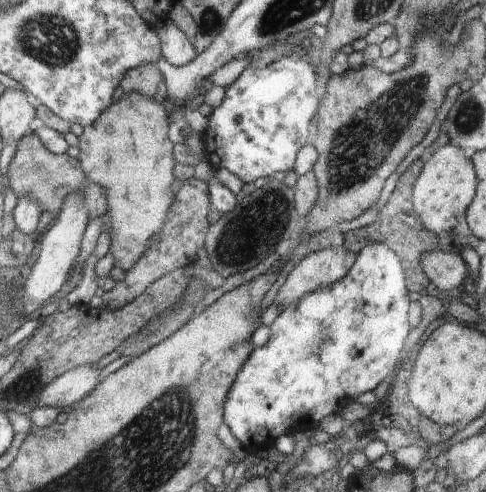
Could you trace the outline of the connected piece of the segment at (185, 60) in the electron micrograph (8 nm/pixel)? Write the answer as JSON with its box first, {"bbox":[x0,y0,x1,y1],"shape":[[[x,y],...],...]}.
{"bbox":[156,21,198,66],"shape":[[[173,21],[160,22],[156,27],[163,46],[163,56],[174,66],[188,66],[198,56],[196,44]]]}

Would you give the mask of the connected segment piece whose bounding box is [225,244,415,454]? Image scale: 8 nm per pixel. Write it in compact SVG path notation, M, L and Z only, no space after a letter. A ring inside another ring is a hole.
M372 244L372 246L366 246L358 254L358 258L355 258L352 268L348 270L348 274L344 278L340 278L338 282L334 282L332 286L328 286L324 290L316 290L312 294L306 294L294 305L286 307L270 326L271 333L265 345L256 347L249 354L244 368L237 374L233 390L230 392L230 400L226 405L226 423L245 450L249 454L257 454L262 449L275 447L279 436L290 435L299 431L314 433L318 430L318 426L322 426L322 422L326 422L326 418L330 418L330 414L341 413L342 409L349 403L358 402L358 398L362 398L364 392L375 392L378 390L378 386L382 386L382 382L386 382L386 378L390 378L390 374L394 376L396 374L394 370L398 370L399 362L402 362L401 352L408 350L406 338L408 338L410 330L415 328L414 322L410 322L411 302L410 290L406 286L406 276L404 276L400 258L394 251L388 250L386 246Z

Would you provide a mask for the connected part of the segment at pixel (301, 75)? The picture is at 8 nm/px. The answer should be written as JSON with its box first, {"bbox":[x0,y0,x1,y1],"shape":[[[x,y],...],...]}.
{"bbox":[208,44,320,185],"shape":[[[306,44],[293,48],[290,53],[266,68],[252,68],[249,64],[240,78],[226,88],[223,103],[209,112],[211,123],[208,136],[215,136],[213,146],[220,159],[217,166],[227,168],[243,185],[258,178],[268,180],[268,176],[276,175],[276,172],[290,172],[294,168],[297,152],[306,144],[306,134],[313,132],[311,122],[320,103],[316,94],[316,78]]]}

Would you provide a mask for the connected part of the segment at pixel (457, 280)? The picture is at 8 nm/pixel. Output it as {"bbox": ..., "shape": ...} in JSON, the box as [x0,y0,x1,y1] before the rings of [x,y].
{"bbox":[421,249,468,292],"shape":[[[442,249],[423,255],[421,266],[432,287],[444,292],[468,279],[468,267],[461,256]]]}

